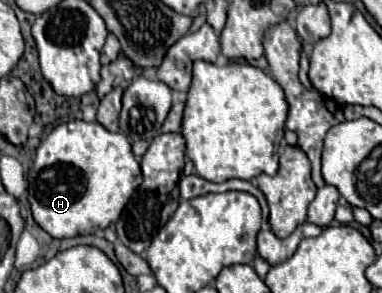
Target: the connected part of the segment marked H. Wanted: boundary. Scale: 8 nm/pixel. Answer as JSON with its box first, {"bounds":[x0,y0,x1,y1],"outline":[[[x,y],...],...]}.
{"bounds":[28,120,142,238],"outline":[[[72,120],[56,126],[38,146],[36,160],[28,174],[28,202],[36,224],[54,238],[72,238],[92,234],[114,224],[136,188],[142,184],[140,164],[132,154],[132,146],[124,134],[108,132],[98,122]]]}

